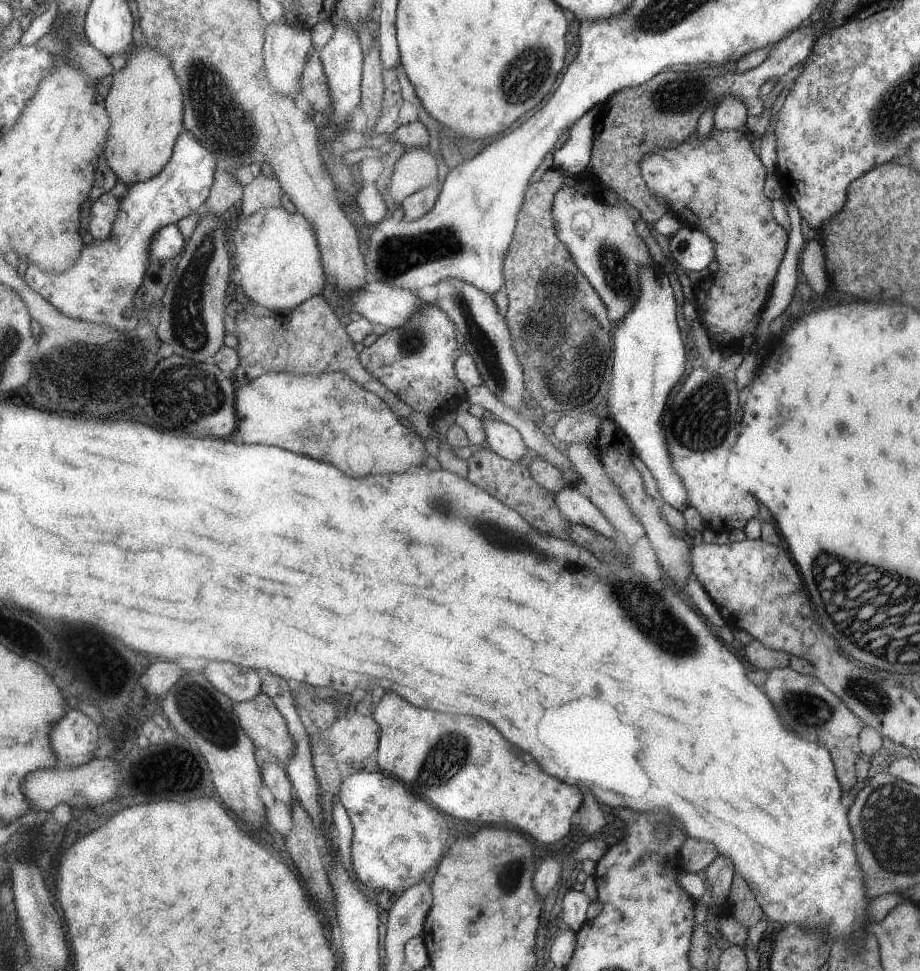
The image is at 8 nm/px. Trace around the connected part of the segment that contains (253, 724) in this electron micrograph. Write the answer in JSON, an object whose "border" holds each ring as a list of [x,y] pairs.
{"border":[[[261,692],[250,700],[235,703],[234,709],[257,748],[266,747],[279,760],[278,764],[285,766],[291,760],[295,742],[274,701]]]}

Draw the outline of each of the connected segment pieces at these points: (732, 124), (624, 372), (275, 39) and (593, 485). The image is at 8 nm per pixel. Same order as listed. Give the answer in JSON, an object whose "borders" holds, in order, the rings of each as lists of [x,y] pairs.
{"borders":[[[[724,95],[715,106],[714,131],[746,128],[749,112],[746,103],[736,95]]],[[[652,265],[639,272],[640,296],[616,330],[613,380],[602,405],[606,406],[606,414],[619,424],[620,431],[629,438],[634,454],[646,464],[658,481],[661,501],[668,502],[682,512],[688,506],[687,490],[675,471],[671,453],[662,434],[660,416],[664,412],[666,398],[672,386],[684,374],[686,354],[676,322],[678,314],[672,284],[666,276],[660,276],[660,273],[662,271]]],[[[272,21],[268,25],[267,46],[264,49],[268,78],[275,91],[295,98],[301,89],[301,74],[305,69],[306,56],[310,52],[310,29],[292,28],[284,21]]],[[[570,443],[562,448],[564,453],[573,462],[575,470],[580,473],[584,482],[585,495],[602,511],[602,514],[610,521],[618,532],[622,532],[631,546],[642,536],[645,536],[645,528],[634,516],[630,507],[624,502],[619,488],[605,473],[599,458],[592,452],[588,443]]]]}

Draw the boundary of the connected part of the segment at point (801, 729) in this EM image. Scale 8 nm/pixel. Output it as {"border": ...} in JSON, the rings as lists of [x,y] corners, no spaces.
{"border":[[[788,666],[769,671],[762,689],[774,703],[781,722],[787,729],[810,742],[824,745],[831,753],[836,764],[836,774],[846,790],[854,788],[856,772],[854,764],[860,756],[858,734],[864,728],[864,722],[855,716],[838,696],[834,695],[819,679],[812,675],[803,675]]]}

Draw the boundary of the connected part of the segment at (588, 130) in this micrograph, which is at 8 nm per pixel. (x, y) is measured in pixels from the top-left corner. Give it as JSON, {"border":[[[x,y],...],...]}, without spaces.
{"border":[[[603,103],[595,104],[582,117],[574,121],[570,127],[569,136],[563,147],[553,153],[553,167],[561,169],[570,177],[584,174],[591,164],[591,150],[595,140],[595,128]]]}

